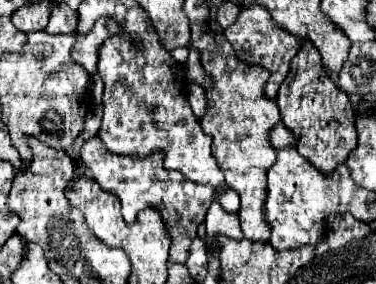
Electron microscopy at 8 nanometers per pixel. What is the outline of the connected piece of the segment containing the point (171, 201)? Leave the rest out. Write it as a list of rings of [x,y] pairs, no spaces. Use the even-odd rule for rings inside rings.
[[[91,138],[81,146],[81,158],[83,164],[89,168],[91,176],[101,184],[103,190],[113,192],[119,196],[121,206],[123,206],[123,218],[131,226],[137,218],[137,212],[141,208],[155,208],[165,222],[165,230],[171,236],[171,260],[185,264],[189,258],[189,246],[193,238],[197,236],[197,226],[203,222],[211,202],[215,188],[213,186],[203,186],[195,184],[183,174],[171,172],[163,168],[163,152],[149,154],[145,158],[137,156],[117,156],[111,154],[99,138]]]

